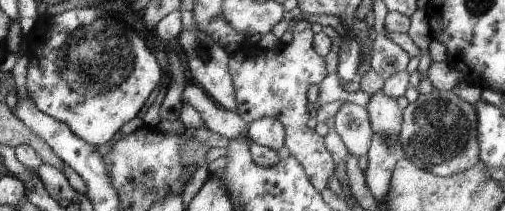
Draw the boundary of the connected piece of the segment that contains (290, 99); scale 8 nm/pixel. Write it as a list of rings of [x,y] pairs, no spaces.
[[[305,20],[298,22],[295,27],[292,27],[283,45],[277,50],[266,51],[260,49],[260,51],[255,51],[255,53],[253,52],[247,55],[247,53],[243,53],[239,49],[232,53],[231,57],[229,68],[231,69],[232,79],[234,80],[236,89],[236,113],[247,124],[261,117],[273,117],[273,119],[281,121],[286,132],[284,147],[289,149],[292,157],[300,161],[309,180],[312,181],[312,184],[317,189],[322,192],[324,189],[329,188],[329,179],[331,179],[331,175],[333,175],[334,168],[336,167],[335,157],[332,156],[331,152],[327,151],[327,145],[323,143],[323,137],[319,137],[315,133],[315,129],[311,131],[307,127],[307,119],[311,117],[309,111],[307,111],[307,89],[309,89],[309,85],[321,84],[328,75],[328,61],[316,51],[312,23],[308,23]]]

